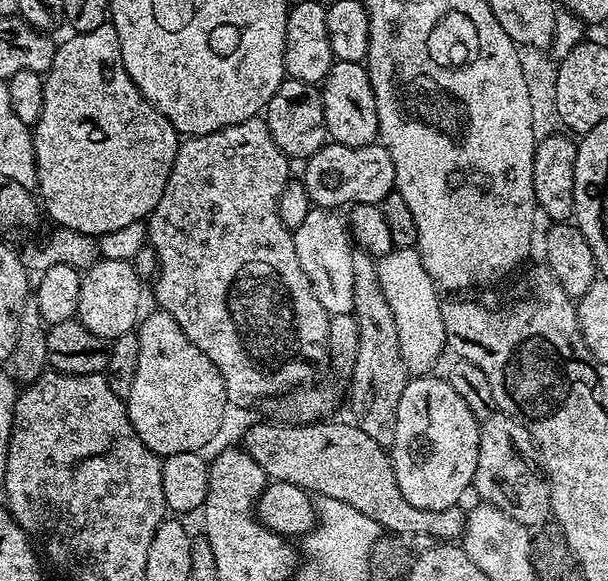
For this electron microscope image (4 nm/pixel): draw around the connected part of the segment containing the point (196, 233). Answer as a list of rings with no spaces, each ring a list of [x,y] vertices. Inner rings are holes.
[[[255,118],[245,120],[236,126],[224,126],[224,130],[216,130],[212,134],[191,136],[183,139],[178,145],[176,162],[172,166],[172,174],[168,174],[168,182],[164,186],[164,194],[160,194],[160,202],[150,211],[146,234],[149,247],[154,249],[158,259],[158,275],[152,281],[154,287],[154,300],[161,311],[166,312],[212,358],[216,370],[224,378],[226,398],[231,405],[254,404],[257,400],[263,402],[277,398],[293,389],[309,385],[318,376],[322,367],[327,367],[330,354],[330,326],[332,317],[329,312],[320,306],[320,298],[312,290],[308,282],[308,274],[304,274],[300,266],[300,258],[296,258],[293,231],[282,221],[282,195],[286,192],[286,183],[290,180],[291,161],[276,146],[272,134],[268,130],[265,119]]]

